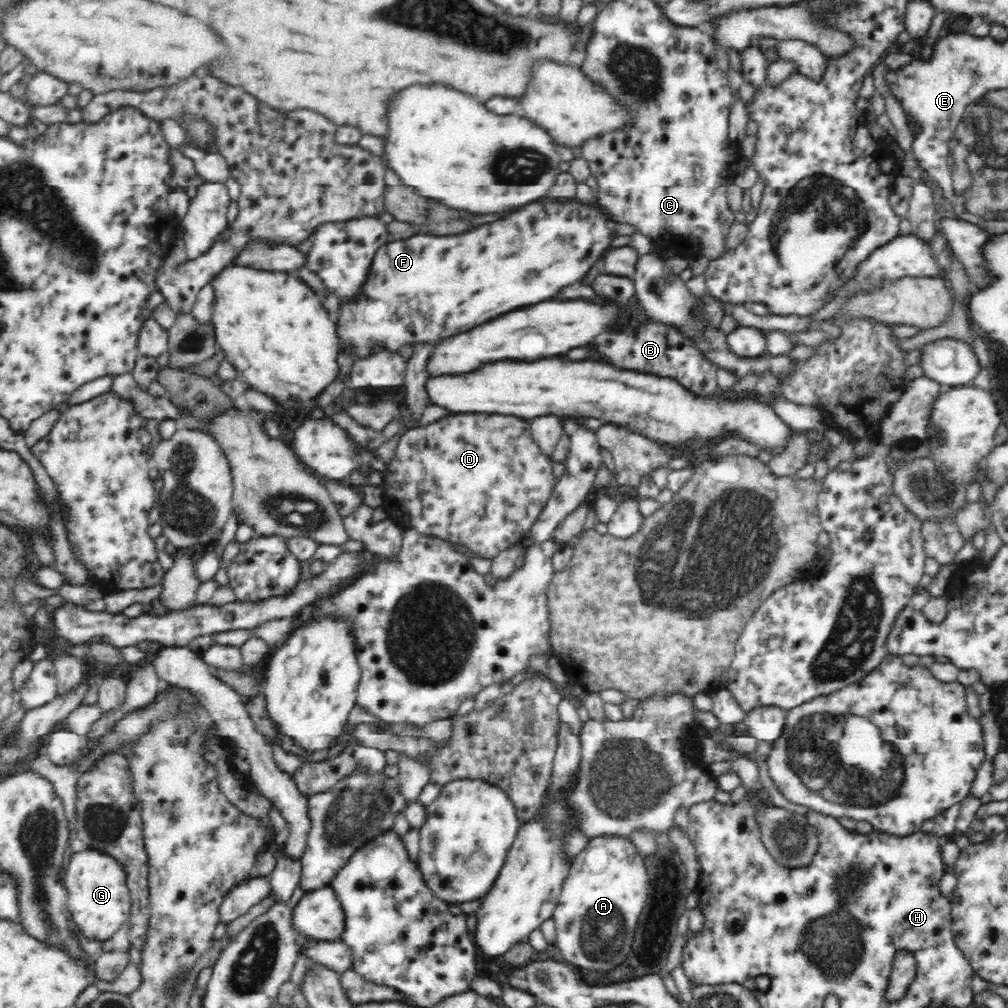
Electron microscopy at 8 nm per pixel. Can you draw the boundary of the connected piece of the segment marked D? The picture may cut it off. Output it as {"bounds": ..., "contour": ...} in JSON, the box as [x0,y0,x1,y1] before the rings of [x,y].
{"bounds":[382,415,557,560],"contour":[[[502,415],[445,416],[428,426],[406,429],[404,434],[400,436],[400,440],[396,444],[394,458],[382,472],[385,494],[385,502],[382,507],[402,531],[413,529],[420,535],[440,538],[452,544],[460,544],[469,548],[476,556],[490,560],[499,552],[516,546],[519,540],[530,530],[530,526],[538,520],[542,508],[544,508],[546,501],[552,494],[554,485],[557,483],[552,466],[554,466],[552,457],[542,453],[542,450],[533,442],[528,421]]]}

